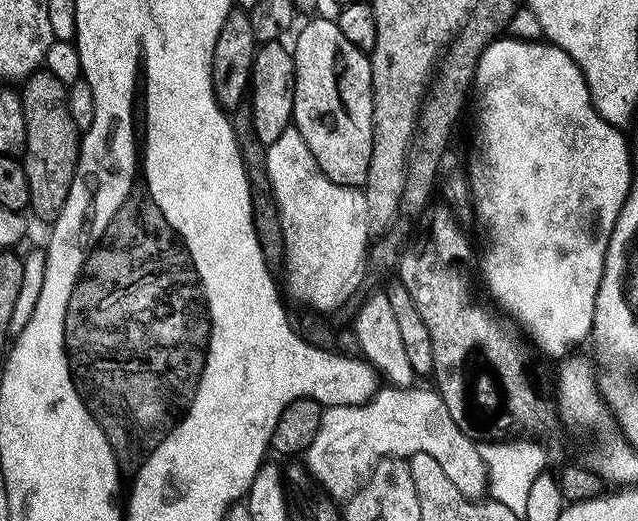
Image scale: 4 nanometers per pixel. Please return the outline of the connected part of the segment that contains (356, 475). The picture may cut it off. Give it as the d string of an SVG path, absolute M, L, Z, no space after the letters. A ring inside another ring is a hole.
M383 385L368 403L326 408L321 429L317 429L317 437L313 437L313 445L309 445L305 453L308 476L314 482L316 479L332 500L347 501L381 460L429 453L466 499L486 496L489 491L487 466L480 444L457 429L457 421L449 417L449 409L445 409L438 390L430 390L420 385L410 389Z

